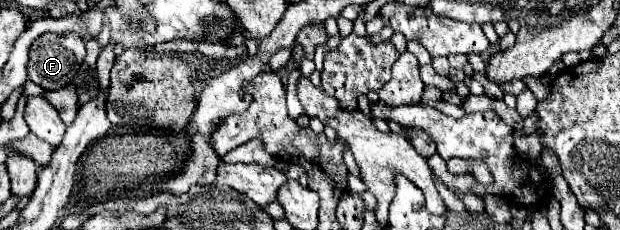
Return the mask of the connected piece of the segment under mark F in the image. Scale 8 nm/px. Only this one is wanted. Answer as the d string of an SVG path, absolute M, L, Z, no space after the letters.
M44 33L30 47L28 77L44 89L66 87L86 57L86 45L74 33Z

